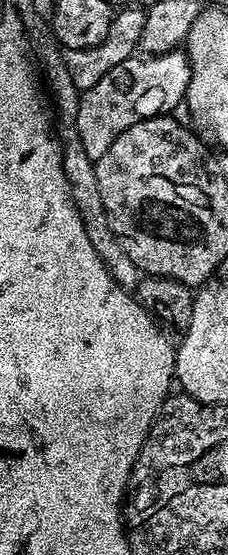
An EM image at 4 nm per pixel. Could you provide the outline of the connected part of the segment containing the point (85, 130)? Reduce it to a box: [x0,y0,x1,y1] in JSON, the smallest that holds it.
[78,51,192,161]

